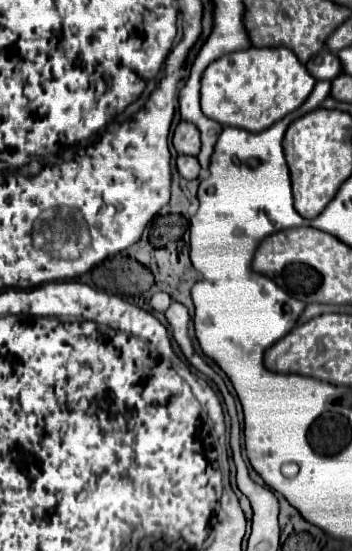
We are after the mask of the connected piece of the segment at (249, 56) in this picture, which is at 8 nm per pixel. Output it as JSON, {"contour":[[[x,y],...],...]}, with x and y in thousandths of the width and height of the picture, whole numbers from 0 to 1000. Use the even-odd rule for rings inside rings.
{"contour":[[[710,85],[636,100],[591,118],[574,136],[568,194],[585,212],[699,238],[750,238],[807,209],[847,198],[886,169],[898,143],[813,85]]]}

